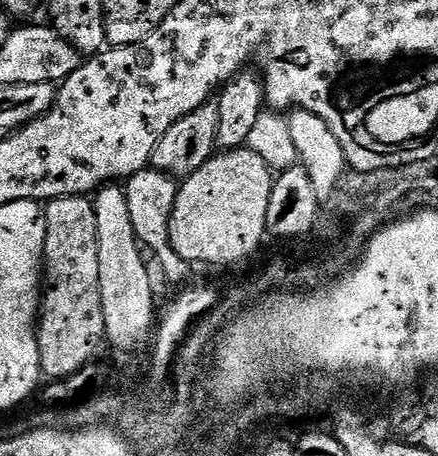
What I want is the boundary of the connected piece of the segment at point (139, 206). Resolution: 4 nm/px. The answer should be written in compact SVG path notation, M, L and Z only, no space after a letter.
M152 167L137 172L126 180L124 190L127 195L127 207L130 208L131 225L135 229L137 240L142 246L149 246L156 253L156 257L164 263L166 276L176 287L182 286L191 275L192 262L182 258L181 255L169 246L170 241L170 215L174 211L177 198L178 184L169 174L161 173Z

